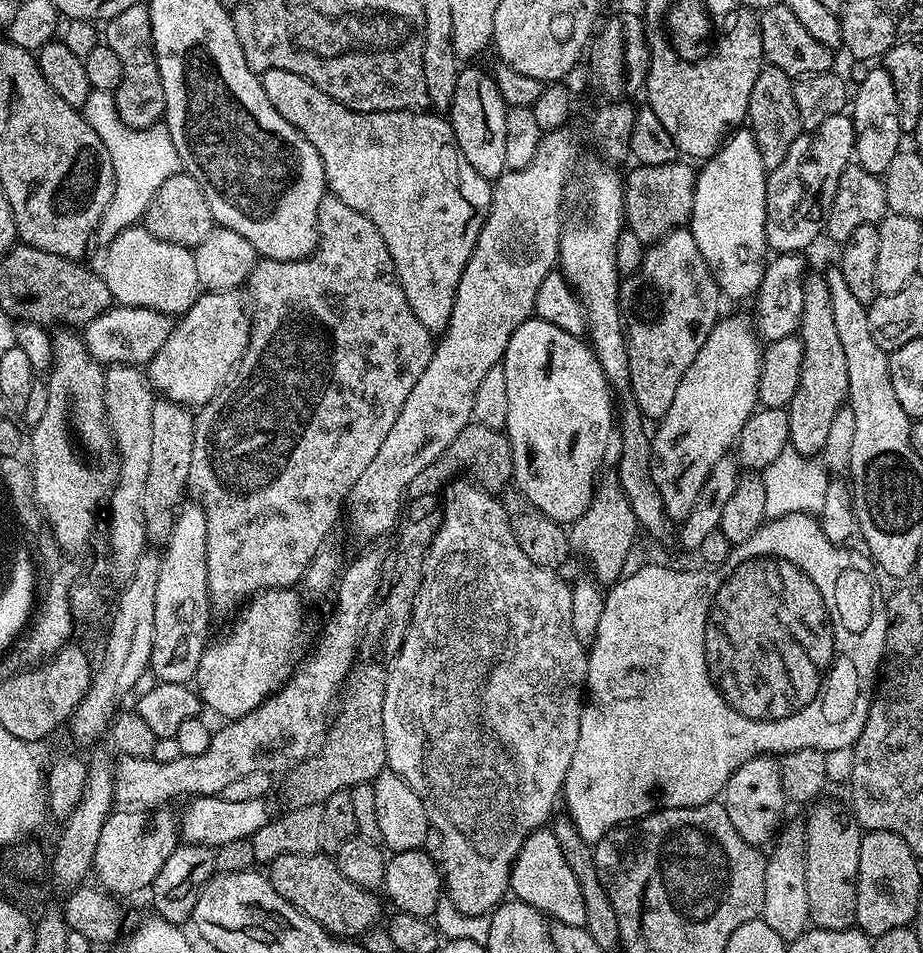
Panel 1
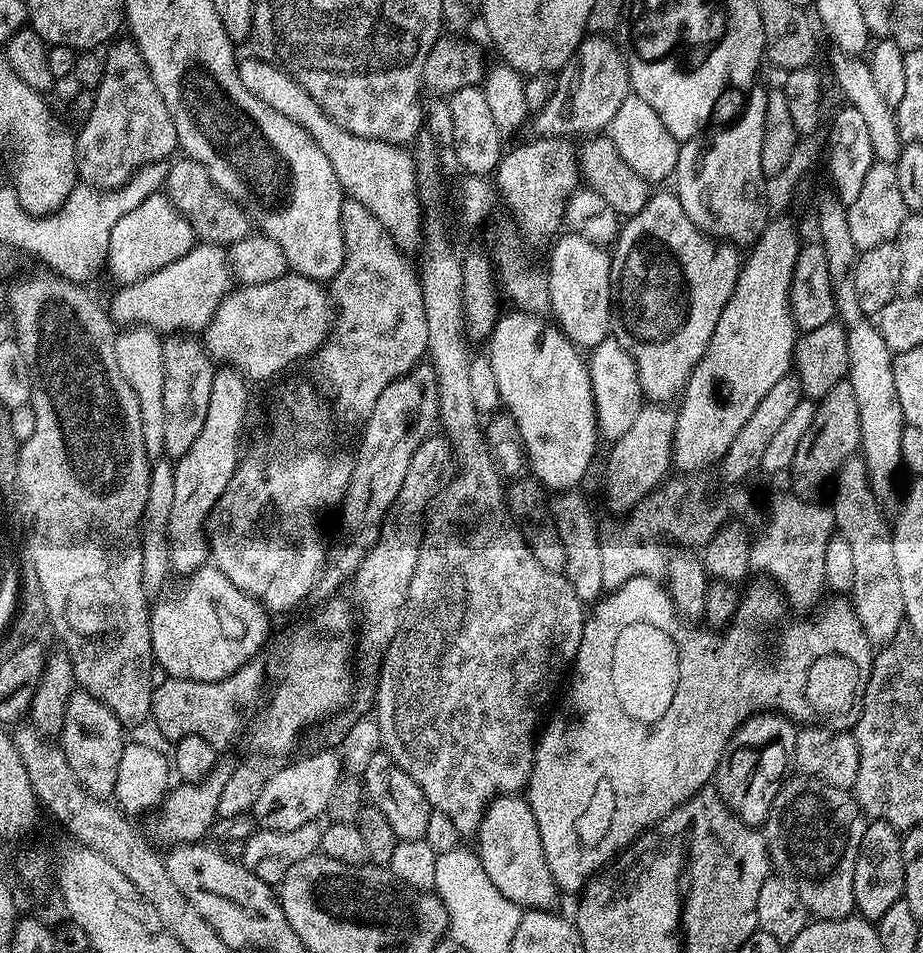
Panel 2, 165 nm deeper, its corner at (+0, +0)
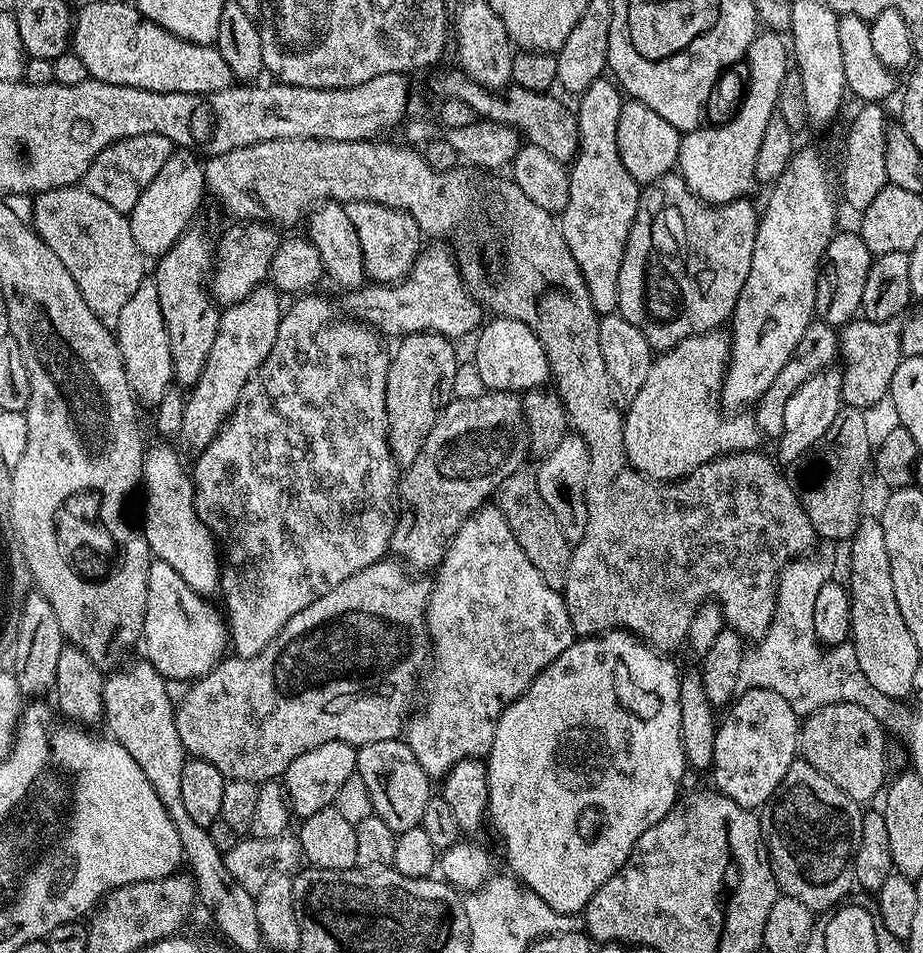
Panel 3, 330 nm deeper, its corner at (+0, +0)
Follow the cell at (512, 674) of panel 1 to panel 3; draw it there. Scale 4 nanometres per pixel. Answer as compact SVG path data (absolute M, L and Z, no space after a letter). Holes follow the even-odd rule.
M499 506L480 508L468 520L462 522L458 534L454 534L454 538L444 549L444 557L440 560L436 574L436 581L433 579L430 584L428 609L424 615L428 623L432 659L430 671L427 673L427 676L429 675L428 701L425 702L421 712L416 710L411 713L406 724L406 742L410 746L410 750L414 750L414 758L418 762L418 766L422 766L422 770L427 776L443 778L459 760L487 757L490 746L494 742L496 719L504 713L508 704L513 704L528 689L530 682L534 682L534 678L539 672L546 670L546 666L550 666L550 662L554 662L558 658L558 654L562 654L562 650L566 650L574 643L574 633L563 595L554 591L550 586L546 586L546 582L542 582L542 574L538 574L538 570L534 570L534 562L530 562L530 558L526 558L525 552L522 551L522 546L518 546L518 538L514 538Z

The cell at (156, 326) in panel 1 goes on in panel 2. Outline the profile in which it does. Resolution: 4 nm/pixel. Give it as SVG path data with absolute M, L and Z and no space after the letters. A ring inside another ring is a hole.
M200 242L182 258L178 258L178 262L170 262L170 266L162 266L162 270L138 282L119 285L115 289L117 292L113 294L112 301L107 301L106 311L112 317L113 325L116 326L143 326L153 328L161 334L200 334L214 318L222 298L228 296L233 284L234 277L228 258L228 248L219 244Z

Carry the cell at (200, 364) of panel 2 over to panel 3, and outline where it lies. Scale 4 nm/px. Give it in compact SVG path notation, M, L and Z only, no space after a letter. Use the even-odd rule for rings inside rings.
M197 226L189 227L178 242L170 246L163 256L155 261L154 279L158 286L158 302L162 305L162 322L166 322L166 334L170 338L172 375L181 389L191 390L202 378L206 358L218 335L221 309L212 299L210 277L214 267L214 240Z

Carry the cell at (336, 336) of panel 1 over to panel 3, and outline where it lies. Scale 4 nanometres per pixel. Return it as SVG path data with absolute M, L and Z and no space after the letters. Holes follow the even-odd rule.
M349 200L344 204L344 209L350 222L354 222L354 230L358 230L365 277L377 284L395 284L403 276L407 276L422 251L422 233L418 222L414 222L414 218L410 218L410 214L402 210L382 206L378 202Z

